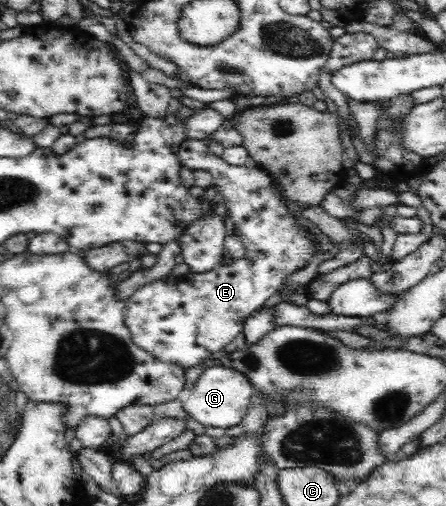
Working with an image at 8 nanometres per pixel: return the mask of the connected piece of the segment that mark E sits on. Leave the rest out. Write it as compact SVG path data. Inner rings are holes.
M185 136L178 144L176 152L180 163L190 169L205 169L213 175L219 187L221 207L233 217L236 238L247 247L242 259L232 260L228 265L217 266L211 273L189 273L185 276L169 274L164 279L143 283L124 302L124 325L130 334L131 342L137 348L148 352L163 364L174 364L183 372L207 362L213 354L233 342L237 334L243 332L244 322L265 302L278 292L283 279L299 270L304 260L313 255L315 249L305 233L305 228L298 228L295 219L286 211L276 188L272 186L271 175L267 176L259 168L229 166L220 155L209 150L207 141L195 140Z

